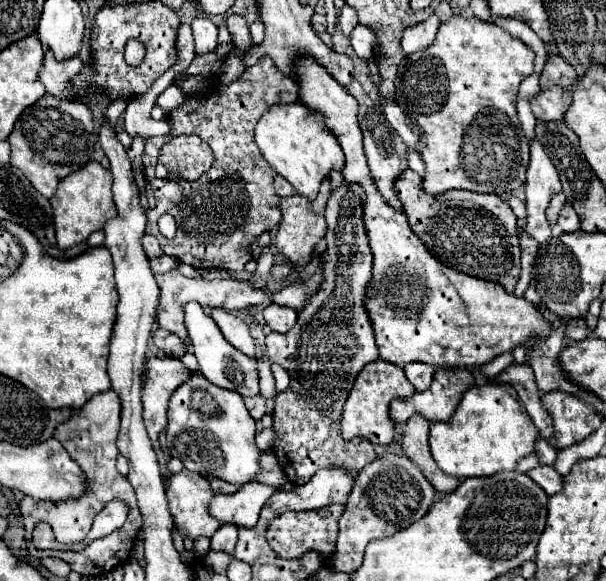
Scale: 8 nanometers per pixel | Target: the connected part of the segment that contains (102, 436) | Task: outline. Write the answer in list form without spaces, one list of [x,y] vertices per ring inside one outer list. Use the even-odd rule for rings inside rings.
[[[110,389],[102,395],[92,397],[82,411],[74,413],[74,419],[70,417],[68,421],[60,423],[60,427],[56,427],[54,431],[54,439],[58,439],[62,443],[62,447],[70,453],[70,457],[80,465],[84,477],[86,477],[86,493],[80,499],[66,499],[66,501],[36,501],[30,497],[24,497],[20,501],[20,513],[24,519],[24,531],[26,531],[26,541],[32,541],[32,531],[36,527],[38,521],[44,521],[52,527],[56,541],[60,543],[78,543],[84,541],[84,537],[88,535],[90,527],[92,527],[92,519],[102,511],[102,507],[112,501],[112,499],[122,499],[130,505],[130,513],[128,513],[128,531],[132,531],[132,527],[142,527],[142,515],[136,507],[136,495],[132,491],[132,485],[128,483],[126,477],[122,477],[116,469],[116,457],[118,457],[118,449],[116,449],[116,435],[118,435],[118,423],[120,423],[120,399],[118,395]],[[80,433],[88,433],[88,441],[90,445],[78,447],[74,443],[74,437]]]

